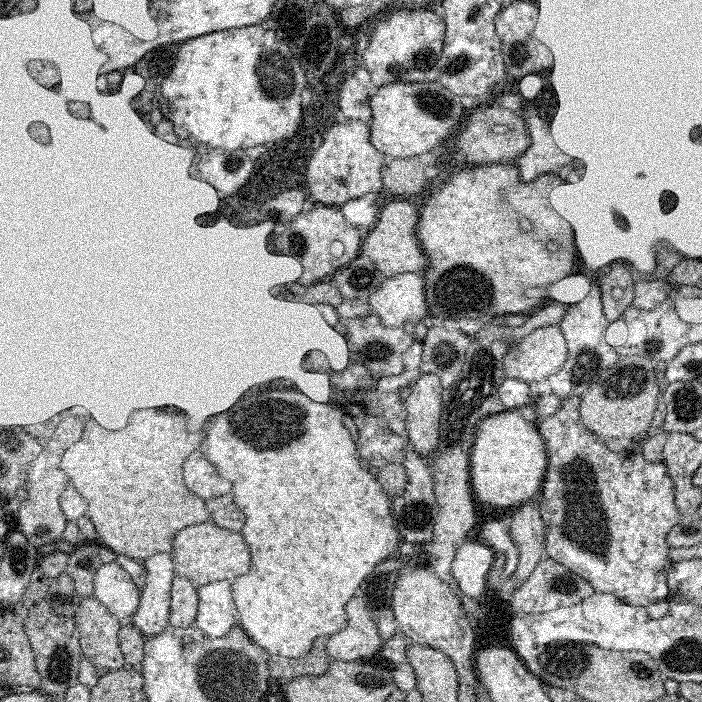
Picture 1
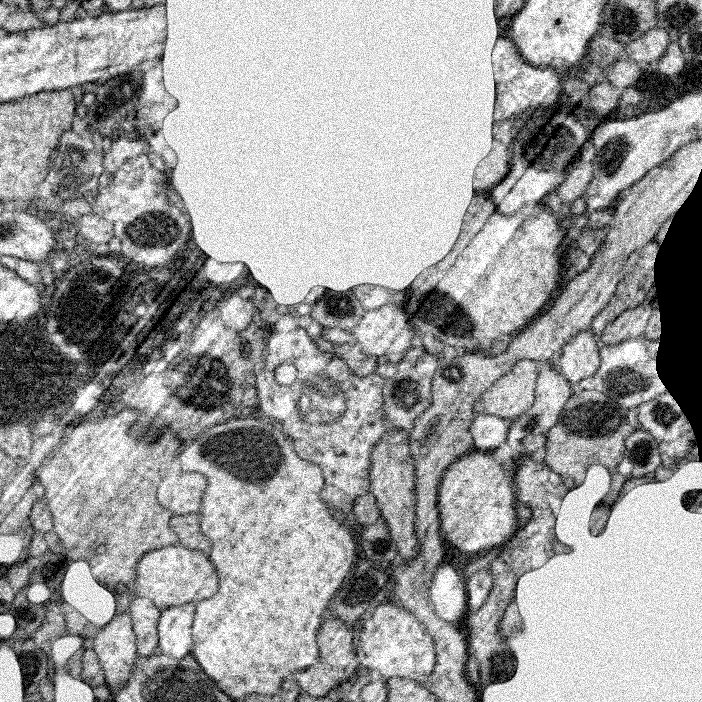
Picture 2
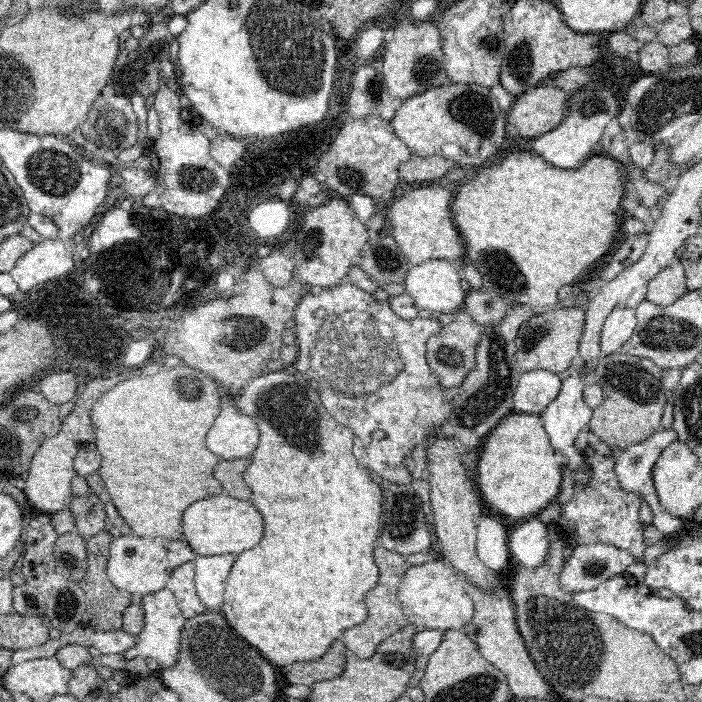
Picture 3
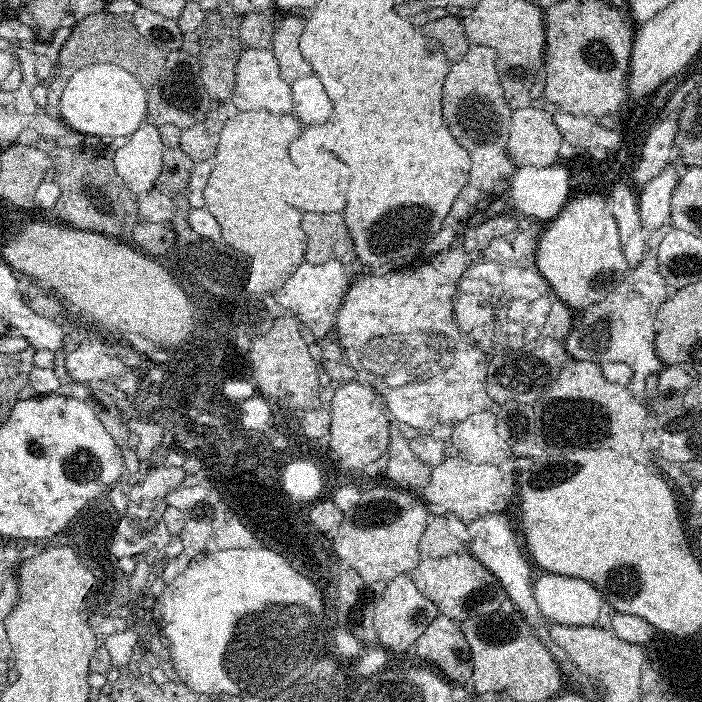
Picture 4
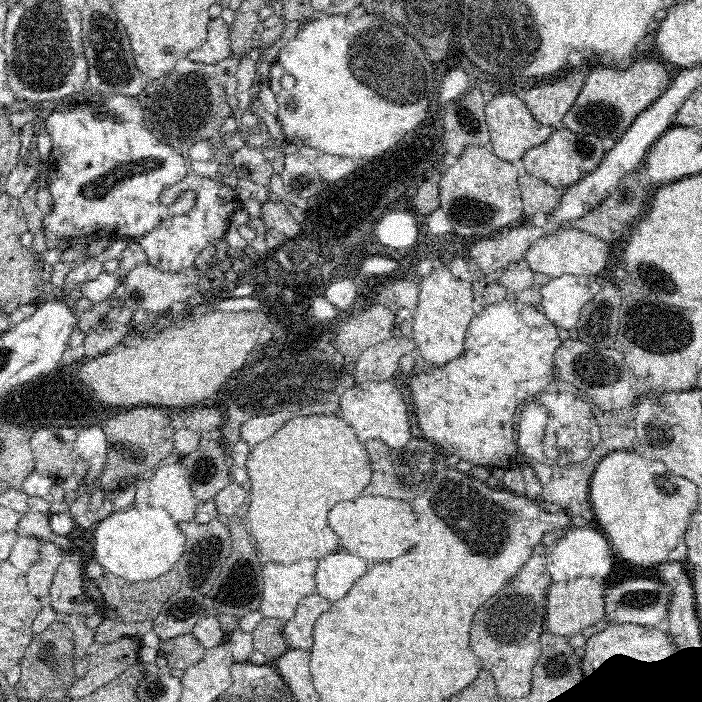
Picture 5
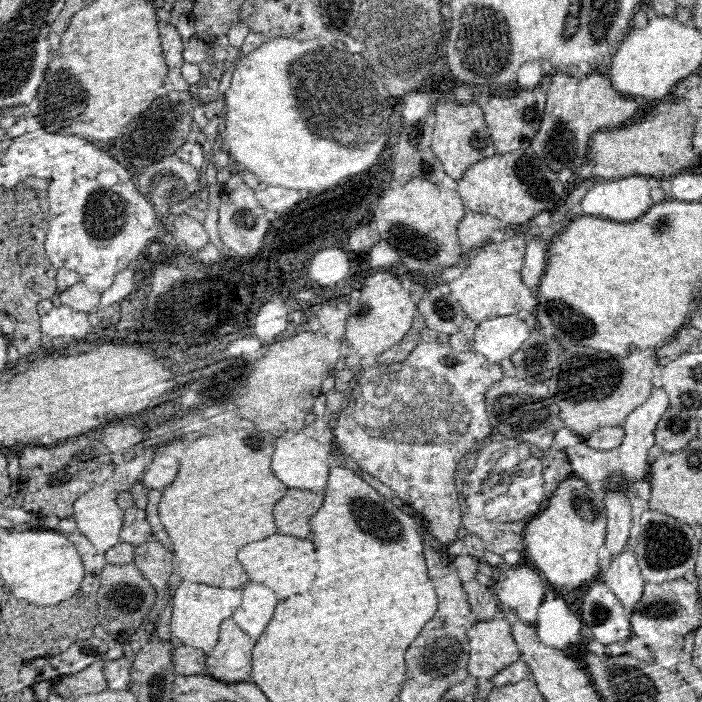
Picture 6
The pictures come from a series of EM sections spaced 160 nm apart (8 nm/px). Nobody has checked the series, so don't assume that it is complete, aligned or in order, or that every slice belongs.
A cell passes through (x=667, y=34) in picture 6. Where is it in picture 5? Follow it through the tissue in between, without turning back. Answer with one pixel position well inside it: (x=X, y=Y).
(x=694, y=34)

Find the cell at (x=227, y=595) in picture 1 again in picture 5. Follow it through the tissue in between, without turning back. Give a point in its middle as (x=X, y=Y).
(x=334, y=575)

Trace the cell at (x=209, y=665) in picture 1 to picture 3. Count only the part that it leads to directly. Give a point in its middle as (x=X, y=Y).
(x=219, y=675)

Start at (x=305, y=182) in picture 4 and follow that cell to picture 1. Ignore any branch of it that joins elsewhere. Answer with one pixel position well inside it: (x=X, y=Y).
(x=204, y=553)

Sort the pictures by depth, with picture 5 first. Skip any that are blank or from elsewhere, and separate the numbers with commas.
5, 4, 6, 3, 2, 1

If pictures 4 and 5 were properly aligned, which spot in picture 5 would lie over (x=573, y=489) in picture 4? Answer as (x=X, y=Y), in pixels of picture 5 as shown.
(x=650, y=251)

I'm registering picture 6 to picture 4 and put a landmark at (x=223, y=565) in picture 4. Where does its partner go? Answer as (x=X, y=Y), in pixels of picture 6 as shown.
(x=285, y=181)

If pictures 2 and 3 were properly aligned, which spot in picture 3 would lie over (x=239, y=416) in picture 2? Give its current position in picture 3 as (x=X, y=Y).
(x=267, y=356)

